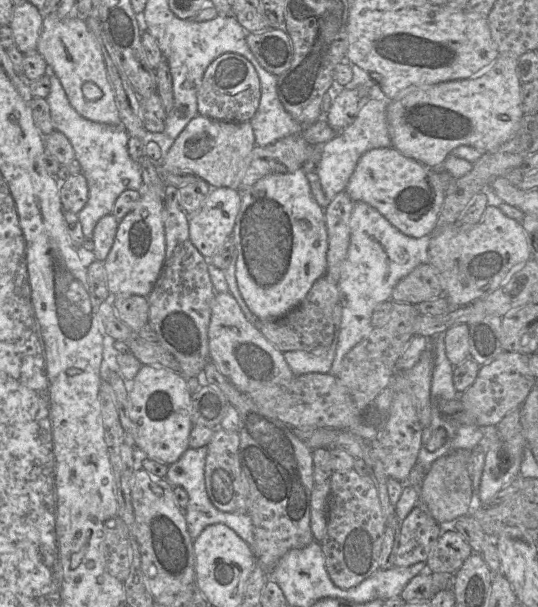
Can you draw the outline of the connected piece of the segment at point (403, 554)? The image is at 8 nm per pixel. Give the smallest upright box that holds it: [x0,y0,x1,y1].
[394,503,442,567]

